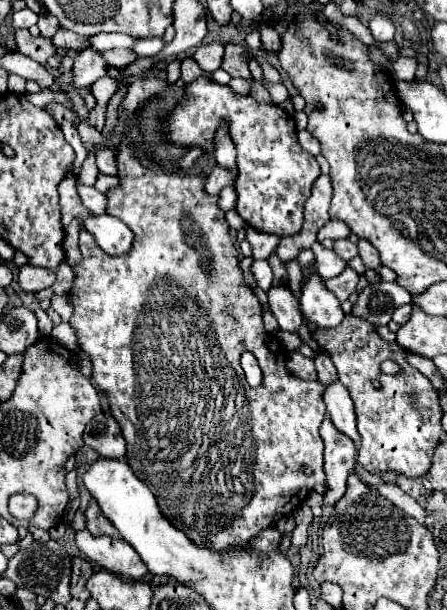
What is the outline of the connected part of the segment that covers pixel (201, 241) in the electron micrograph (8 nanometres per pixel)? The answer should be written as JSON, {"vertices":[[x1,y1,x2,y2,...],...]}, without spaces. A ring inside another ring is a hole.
{"vertices":[[134,122,130,128,130,138,136,144,136,148,130,148,128,142,120,142,118,152,116,152,116,162,118,162,118,180,120,184,112,190,106,192,108,196,108,206,106,212,110,216,120,218,134,234,132,250,122,254,122,256,110,256,101,250,94,237,84,229,79,232,79,248,82,259,76,266,72,266,74,272,74,282,70,288,70,302,74,306,74,314,70,318,70,326,76,332,78,346,80,350,90,358,92,362,92,380,98,384,98,388,106,394,110,408,118,407,124,416,136,426,136,440,134,446,128,448,126,452,126,462,134,470,134,474,152,490,160,512,182,532,188,534,190,540,194,540,198,546,208,546,208,550,226,550,234,548,240,544,250,542,250,538,258,536,262,530,272,528,274,516,276,514,292,514,308,496,314,484,322,482,324,484,324,470,322,470,322,438,318,434,318,428,326,416,326,406,322,402,322,390,324,384,318,380,306,382,302,378,296,378,288,368,286,368,286,350,276,336,268,334,262,326,262,312,260,312,260,302,254,296,254,292,246,286,242,278,242,268,238,266,238,250,234,248,232,236,230,236,230,226,226,222,226,212,218,206,218,198,206,194,204,182,206,174,188,174,180,168,178,162,174,160,158,160,152,150,144,144,144,136,140,130,140,122],[242,352,252,352,262,368,262,384,258,388,250,388,244,370,240,366,240,356],[312,462,312,474,306,476,302,472,302,466,308,466]]}

